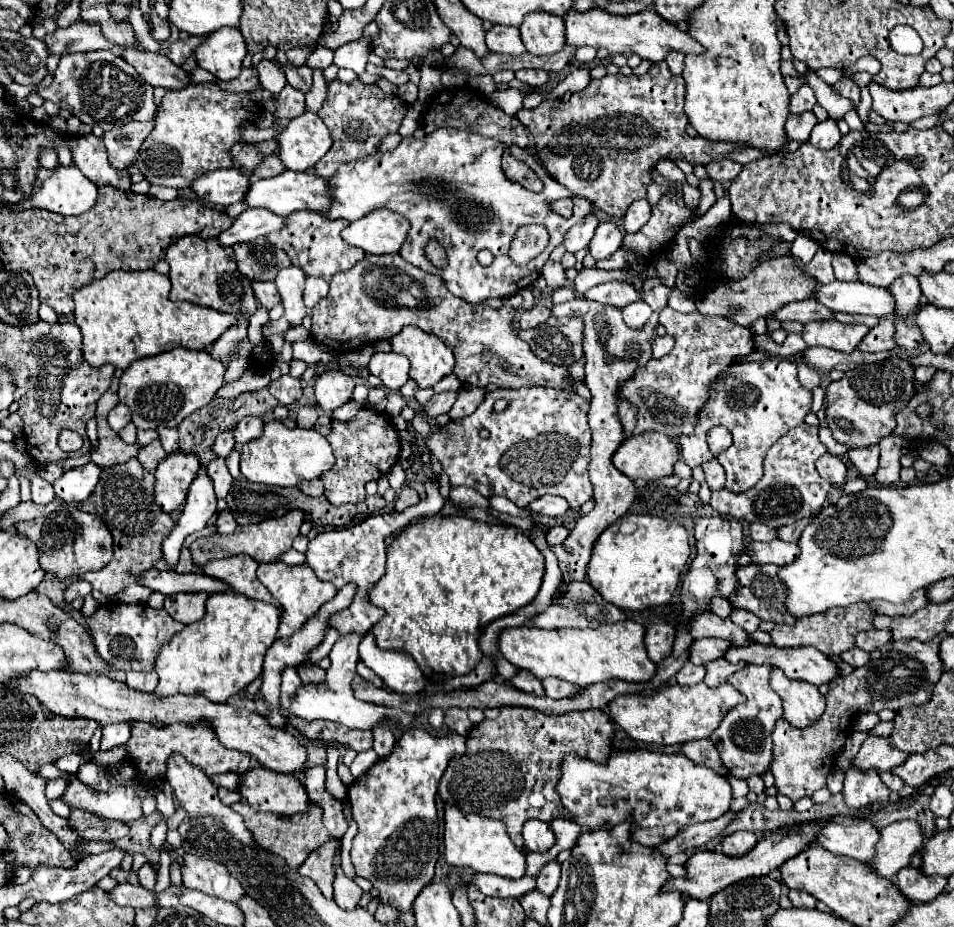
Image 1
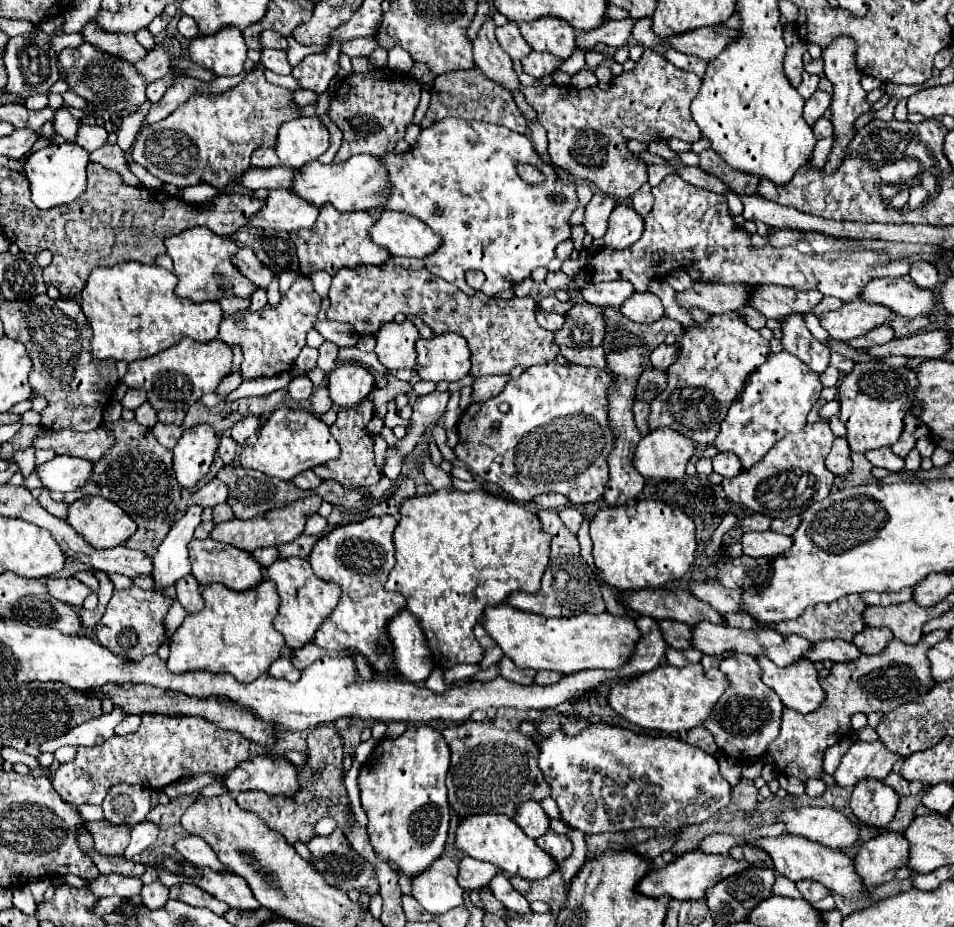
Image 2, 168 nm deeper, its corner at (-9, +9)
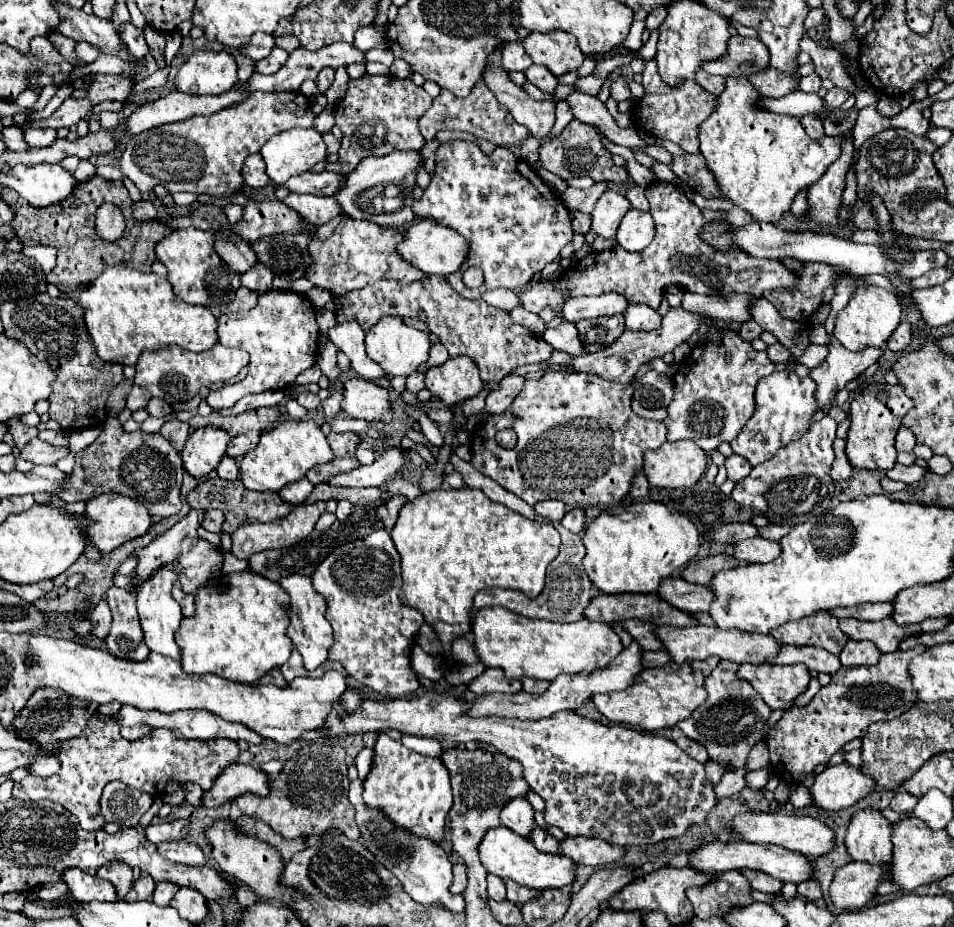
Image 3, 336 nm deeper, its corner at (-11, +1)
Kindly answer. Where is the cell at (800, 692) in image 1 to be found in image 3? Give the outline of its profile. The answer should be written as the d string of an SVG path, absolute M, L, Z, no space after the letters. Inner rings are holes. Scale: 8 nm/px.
M742 663L736 677L748 681L772 709L790 709L792 699L806 691L810 673L804 665L752 665Z

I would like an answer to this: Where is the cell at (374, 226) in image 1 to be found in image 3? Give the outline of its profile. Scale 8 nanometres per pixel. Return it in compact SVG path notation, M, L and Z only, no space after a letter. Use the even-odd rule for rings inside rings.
M420 219L418 223L410 225L410 229L404 233L404 241L398 245L398 253L412 265L416 265L420 271L428 275L450 275L460 269L464 259L468 257L468 241L456 233L454 229L448 229L444 225L438 225L432 219Z

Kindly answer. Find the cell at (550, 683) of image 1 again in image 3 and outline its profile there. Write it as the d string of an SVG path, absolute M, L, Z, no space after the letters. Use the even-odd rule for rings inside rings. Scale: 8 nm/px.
M522 679L522 691L526 693L544 693L548 689L548 681L536 681L536 679Z

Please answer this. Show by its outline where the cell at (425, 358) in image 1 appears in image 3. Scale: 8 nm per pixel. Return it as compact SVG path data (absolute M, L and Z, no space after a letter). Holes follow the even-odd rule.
M450 357L444 365L426 371L426 389L448 407L454 407L476 397L484 389L484 383L480 381L476 363L468 357Z

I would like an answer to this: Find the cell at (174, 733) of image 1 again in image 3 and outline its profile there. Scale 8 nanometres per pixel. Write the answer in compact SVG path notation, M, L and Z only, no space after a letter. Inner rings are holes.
M94 713L78 737L62 743L40 745L40 749L54 753L54 757L60 761L58 773L46 779L24 777L22 781L14 783L14 797L22 801L50 799L54 803L60 803L64 809L78 817L80 827L86 831L96 831L104 827L105 820L100 814L100 795L104 785L114 779L150 795L160 795L170 779L176 779L180 783L194 781L202 785L204 791L208 791L214 779L224 771L224 767L236 763L238 759L236 741L184 739L172 729L154 729L148 737L126 741L124 737L120 737L116 717L102 713Z

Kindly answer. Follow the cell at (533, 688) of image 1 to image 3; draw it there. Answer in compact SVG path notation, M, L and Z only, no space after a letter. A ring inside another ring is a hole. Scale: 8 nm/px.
M498 667L486 669L482 675L472 679L468 683L468 689L474 695L486 695L486 693L518 693L522 689L518 679L506 679L504 671Z

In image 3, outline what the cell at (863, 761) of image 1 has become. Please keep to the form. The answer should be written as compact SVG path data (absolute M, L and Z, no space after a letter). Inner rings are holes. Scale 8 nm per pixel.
M846 763L826 767L816 775L810 787L812 805L824 811L840 811L852 807L874 789L874 781Z

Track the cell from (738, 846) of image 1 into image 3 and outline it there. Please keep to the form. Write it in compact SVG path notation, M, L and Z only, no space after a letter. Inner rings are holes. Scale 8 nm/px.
M744 869L742 875L748 879L748 883L752 885L752 889L758 889L758 891L762 891L762 893L780 893L780 889L782 889L782 885L784 885L780 879L768 877L766 873L752 871L752 869Z

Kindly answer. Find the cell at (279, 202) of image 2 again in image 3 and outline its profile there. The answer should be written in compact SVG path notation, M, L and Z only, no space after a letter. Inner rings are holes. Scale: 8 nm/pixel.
M292 193L284 199L288 207L292 207L306 223L312 225L324 225L330 219L338 217L342 213L340 205L336 205L334 197L316 197L316 195L298 195Z

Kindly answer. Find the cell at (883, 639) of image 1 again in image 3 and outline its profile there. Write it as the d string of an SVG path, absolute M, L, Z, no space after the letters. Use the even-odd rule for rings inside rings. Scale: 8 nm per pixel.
M848 641L846 647L840 653L840 663L844 667L872 667L876 665L880 659L880 653L876 649L876 645L872 645L870 641Z

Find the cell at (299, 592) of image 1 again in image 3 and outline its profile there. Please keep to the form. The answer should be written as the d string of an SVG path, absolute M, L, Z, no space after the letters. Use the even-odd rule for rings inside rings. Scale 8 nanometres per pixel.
M290 575L284 577L280 581L280 585L286 589L286 593L290 595L290 625L288 625L288 637L292 639L294 647L300 651L300 655L304 657L304 667L308 671L314 671L316 667L320 667L326 661L326 653L334 641L332 637L332 627L326 621L324 613L326 613L326 601L324 597L320 597L314 589L312 589L312 581L310 577L304 575Z

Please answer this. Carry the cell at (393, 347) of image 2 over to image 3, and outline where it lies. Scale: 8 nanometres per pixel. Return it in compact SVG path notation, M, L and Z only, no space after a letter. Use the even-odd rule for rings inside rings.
M382 317L372 329L366 329L366 355L376 361L390 377L396 375L412 375L420 369L422 363L428 359L430 349L430 337L424 331L418 331L414 327L408 327L402 317Z

